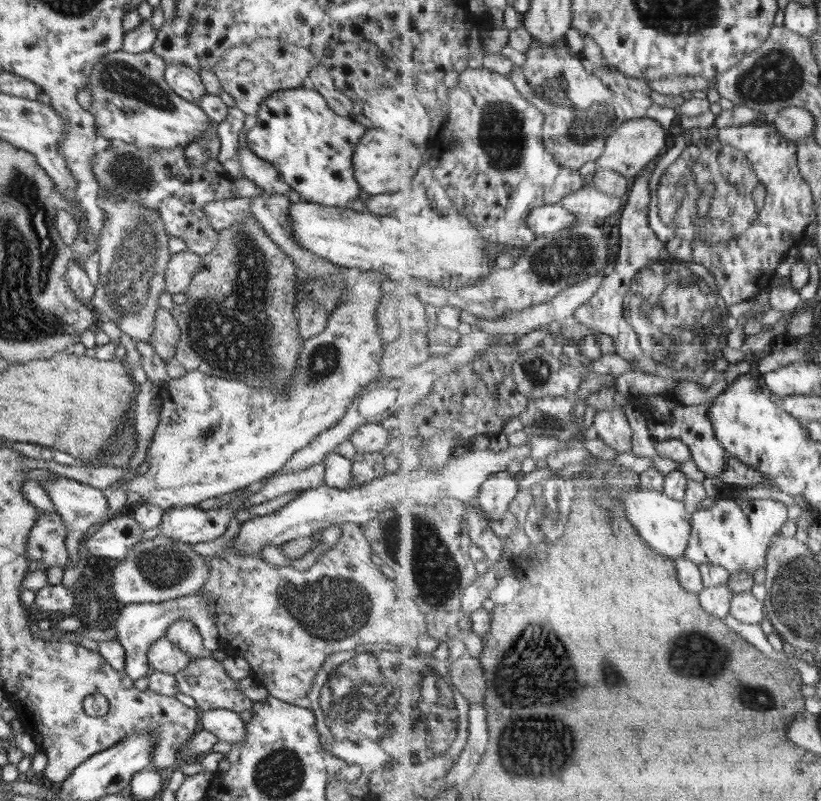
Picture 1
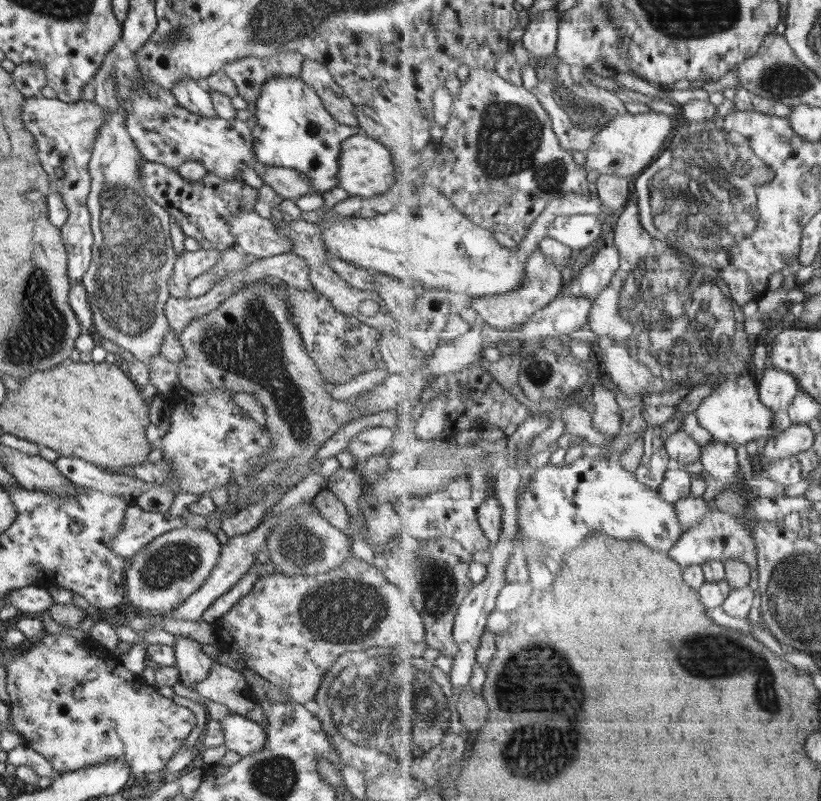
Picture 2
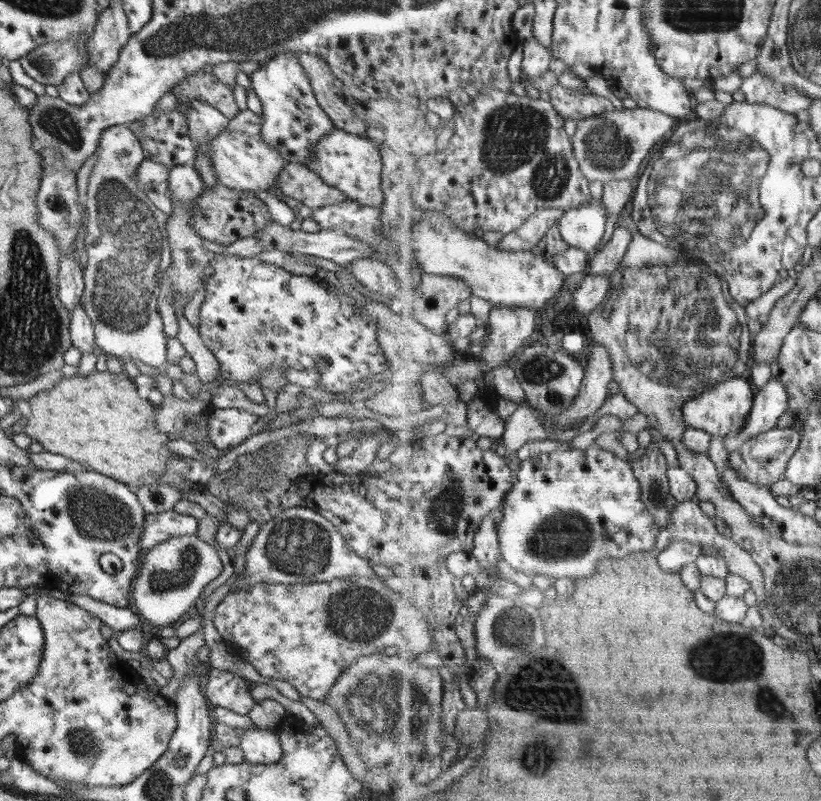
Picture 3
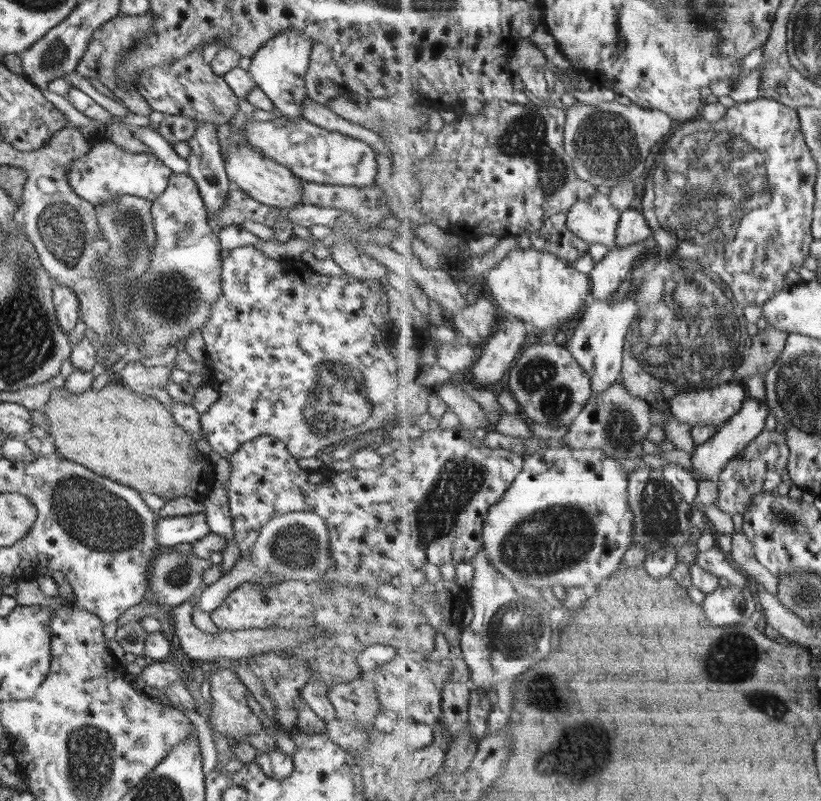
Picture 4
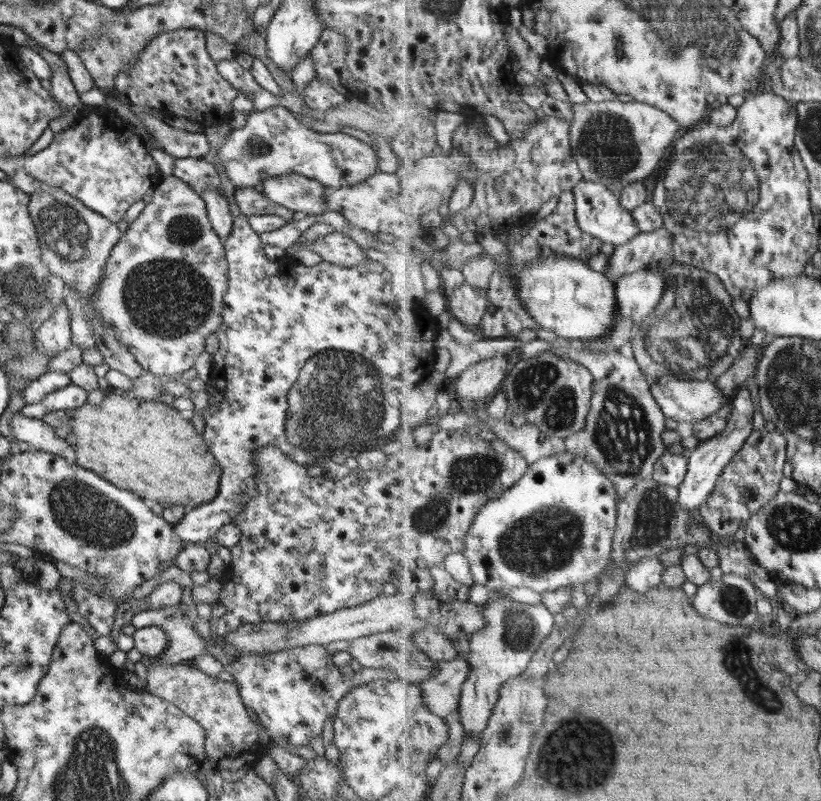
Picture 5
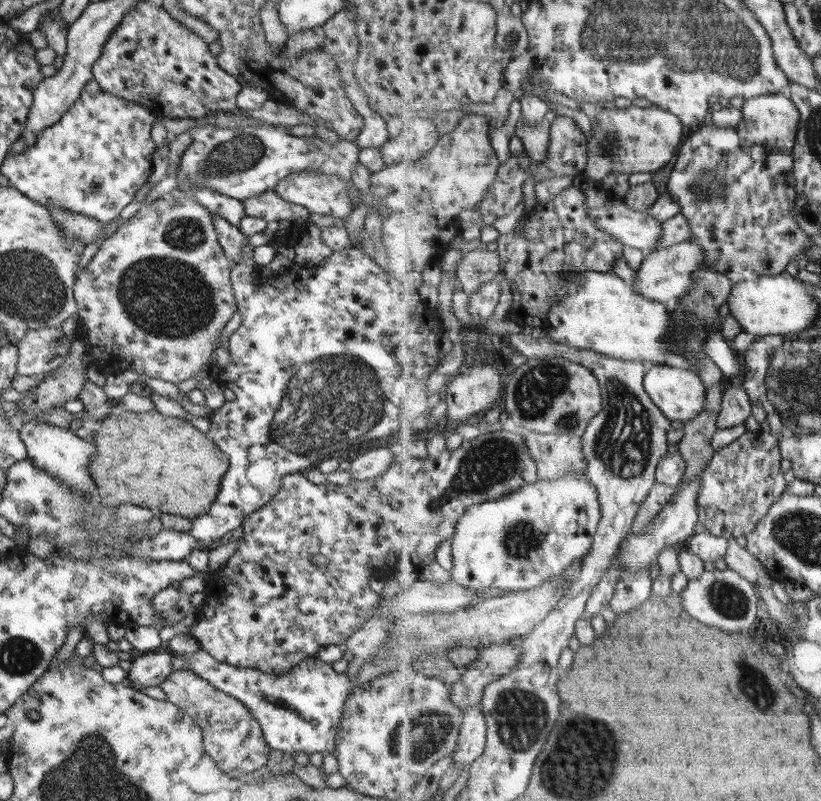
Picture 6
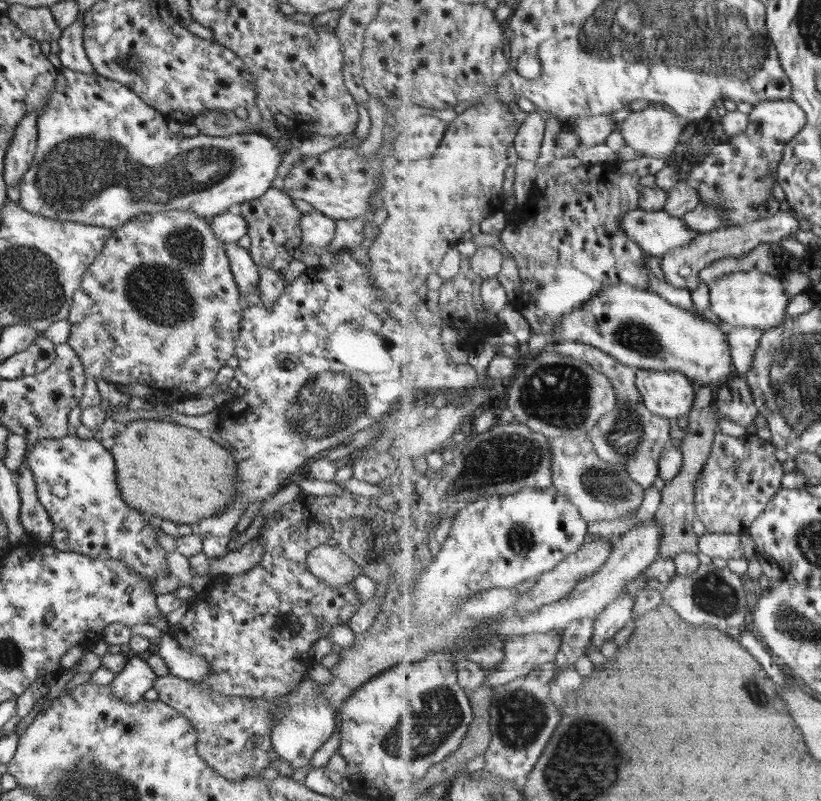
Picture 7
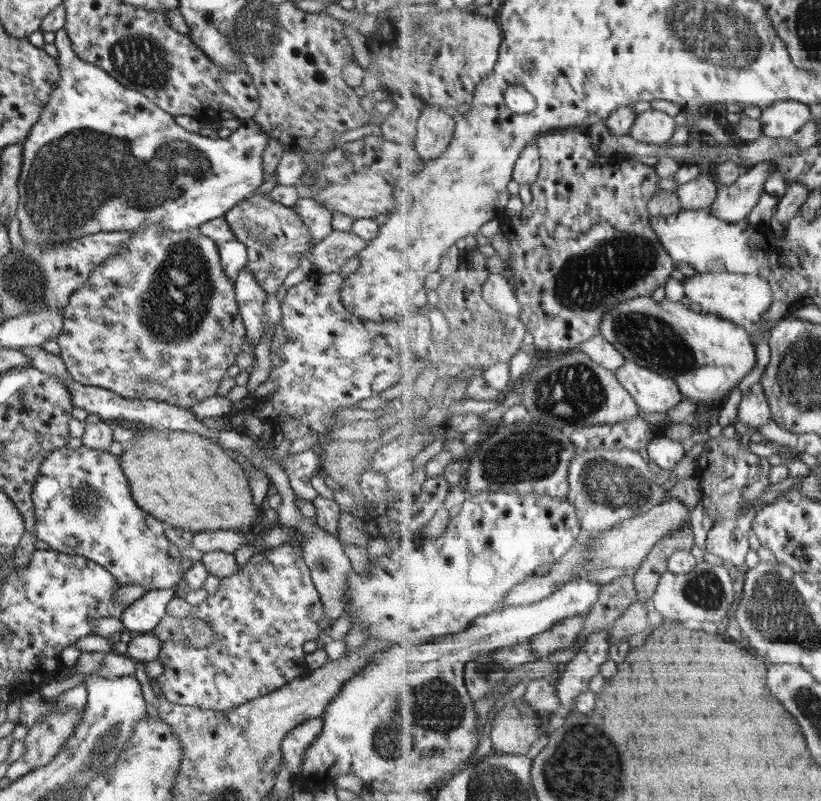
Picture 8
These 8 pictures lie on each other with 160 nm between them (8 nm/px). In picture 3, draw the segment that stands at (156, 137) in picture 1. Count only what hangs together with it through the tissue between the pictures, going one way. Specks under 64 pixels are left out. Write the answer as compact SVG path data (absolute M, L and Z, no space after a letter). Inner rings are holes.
M251 104L248 108L229 119L225 129L219 135L213 137L209 143L210 161L217 177L217 182L227 188L243 191L249 190L256 194L259 191L269 191L278 179L278 174L286 165L286 160L273 148L263 144L259 126L261 115L256 107ZM163 111L163 114L147 115L141 126L139 146L145 158L157 161L168 169L193 160L195 145L189 139L186 116L179 111Z

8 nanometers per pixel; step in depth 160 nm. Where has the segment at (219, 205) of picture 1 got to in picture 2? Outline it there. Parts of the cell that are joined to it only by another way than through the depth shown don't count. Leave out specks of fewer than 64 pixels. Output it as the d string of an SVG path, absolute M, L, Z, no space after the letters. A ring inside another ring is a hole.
M241 208L237 215L228 217L228 230L234 236L235 243L239 248L243 248L246 254L253 255L257 259L268 256L287 253L292 247L290 240L284 234L278 233L271 219L261 218L253 211L253 208Z

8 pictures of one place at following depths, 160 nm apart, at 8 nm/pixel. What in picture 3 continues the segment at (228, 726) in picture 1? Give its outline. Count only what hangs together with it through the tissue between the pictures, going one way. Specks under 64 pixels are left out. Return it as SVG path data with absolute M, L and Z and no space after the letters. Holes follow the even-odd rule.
M241 729L238 747L251 764L271 764L282 755L278 736L272 729Z

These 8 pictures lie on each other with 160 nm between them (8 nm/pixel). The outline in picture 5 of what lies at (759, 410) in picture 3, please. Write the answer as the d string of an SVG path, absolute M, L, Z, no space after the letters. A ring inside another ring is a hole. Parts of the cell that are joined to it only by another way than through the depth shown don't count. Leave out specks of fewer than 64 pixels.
M748 381L742 383L737 389L737 393L732 398L733 414L729 419L728 427L717 436L708 441L700 441L696 449L688 453L688 473L685 480L678 486L678 503L688 512L697 512L700 506L707 502L707 499L713 494L719 476L731 459L741 448L745 441L753 434L753 414L755 414L755 404Z

